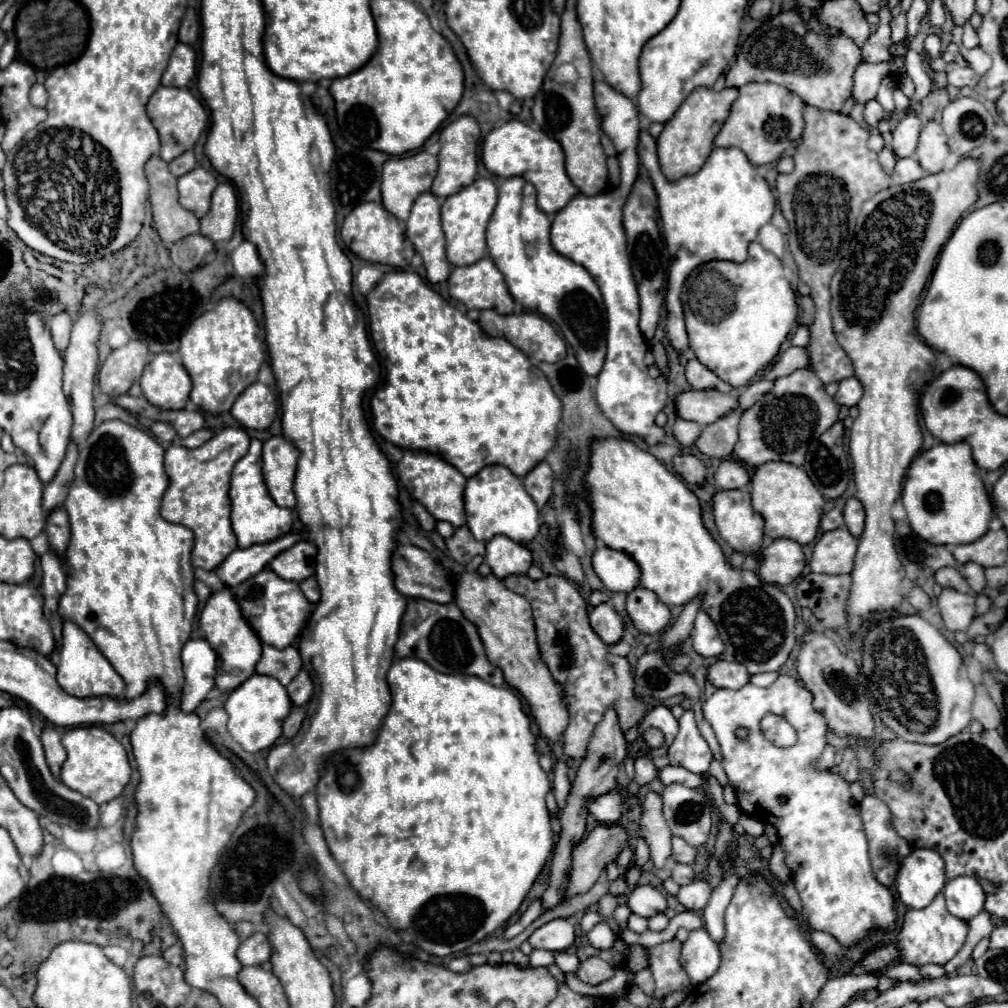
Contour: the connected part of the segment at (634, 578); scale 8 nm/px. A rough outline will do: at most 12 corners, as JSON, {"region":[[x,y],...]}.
{"region":[[598,545],[592,567],[610,591],[630,593],[640,569],[626,553]]}

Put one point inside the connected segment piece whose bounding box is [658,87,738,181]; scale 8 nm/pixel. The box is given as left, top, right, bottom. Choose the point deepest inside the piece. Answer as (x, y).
(684, 145)

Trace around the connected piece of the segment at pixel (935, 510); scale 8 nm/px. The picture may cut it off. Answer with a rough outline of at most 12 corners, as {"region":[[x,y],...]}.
{"region":[[968,443],[912,461],[902,503],[932,545],[976,541],[992,503]]}

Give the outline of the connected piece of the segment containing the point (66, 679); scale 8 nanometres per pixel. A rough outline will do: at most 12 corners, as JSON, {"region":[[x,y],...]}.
{"region":[[64,621],[58,683],[74,697],[124,695],[92,639]]}

